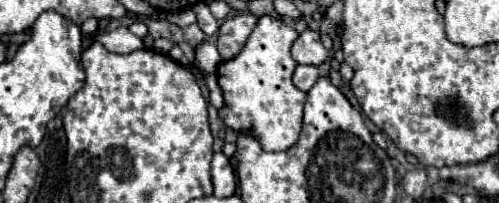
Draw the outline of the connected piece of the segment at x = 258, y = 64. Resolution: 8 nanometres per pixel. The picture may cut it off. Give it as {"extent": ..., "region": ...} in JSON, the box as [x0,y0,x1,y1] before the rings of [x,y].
{"extent":[217,16,305,152],"region":[[[261,16],[243,50],[229,62],[221,62],[217,68],[219,86],[225,96],[225,108],[219,110],[223,122],[235,132],[249,130],[267,152],[281,152],[291,148],[301,132],[305,92],[293,86],[291,76],[297,62],[291,56],[291,44],[297,40],[295,28]]]}

